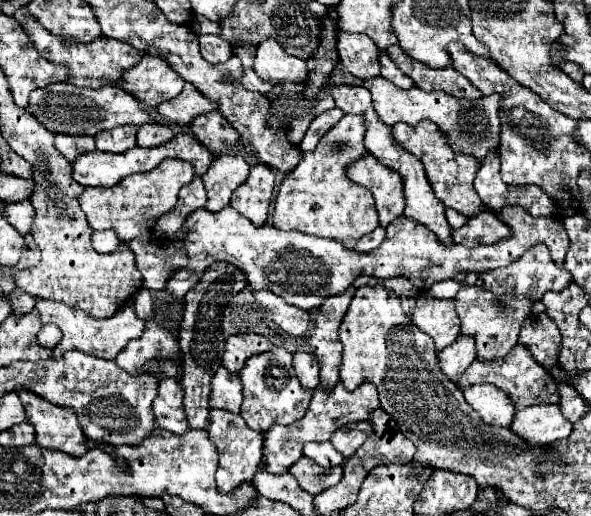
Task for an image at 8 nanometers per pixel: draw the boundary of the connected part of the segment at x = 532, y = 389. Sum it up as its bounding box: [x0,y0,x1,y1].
[458,345,560,409]

